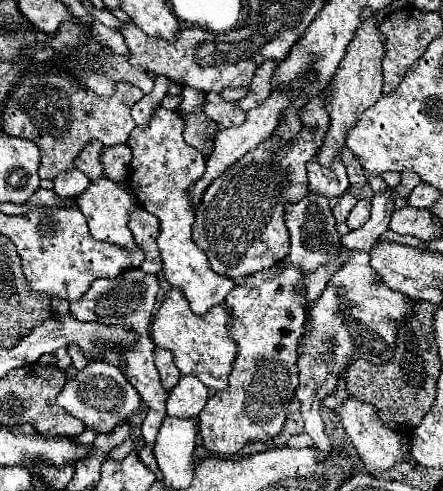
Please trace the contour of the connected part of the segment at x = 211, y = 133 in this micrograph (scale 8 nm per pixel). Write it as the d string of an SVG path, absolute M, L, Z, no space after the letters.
M203 105L195 113L185 115L185 131L183 131L185 143L201 151L205 157L213 153L213 141L217 131L219 125L209 115L205 115Z

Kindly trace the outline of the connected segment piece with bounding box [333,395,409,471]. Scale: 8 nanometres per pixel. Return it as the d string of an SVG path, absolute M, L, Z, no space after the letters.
M349 395L341 407L337 407L335 411L337 421L341 423L341 427L345 429L345 433L349 435L353 447L357 449L357 455L361 457L361 461L365 463L367 471L377 471L377 469L391 469L395 463L403 461L403 455L409 453L409 439L391 431L389 427L383 425L383 421L377 415L375 405L367 405L361 403L357 397Z

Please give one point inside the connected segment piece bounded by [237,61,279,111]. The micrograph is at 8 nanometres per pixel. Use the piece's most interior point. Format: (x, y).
(260, 88)

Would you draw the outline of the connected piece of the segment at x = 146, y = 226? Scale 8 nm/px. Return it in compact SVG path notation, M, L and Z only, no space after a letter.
M139 207L139 209L131 211L129 229L131 229L131 233L133 233L135 243L143 245L143 249L147 251L147 257L153 259L153 261L161 261L161 255L159 255L159 249L157 249L159 219Z

